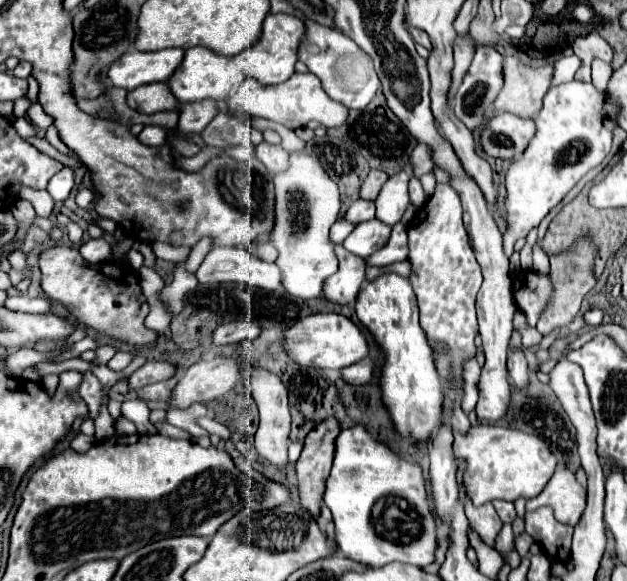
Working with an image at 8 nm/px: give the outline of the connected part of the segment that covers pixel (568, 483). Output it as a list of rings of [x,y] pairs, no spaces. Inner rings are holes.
[[[557,469],[545,489],[527,501],[527,511],[535,511],[549,505],[555,519],[563,525],[575,525],[585,509],[585,489],[577,483],[575,473],[569,469]]]

